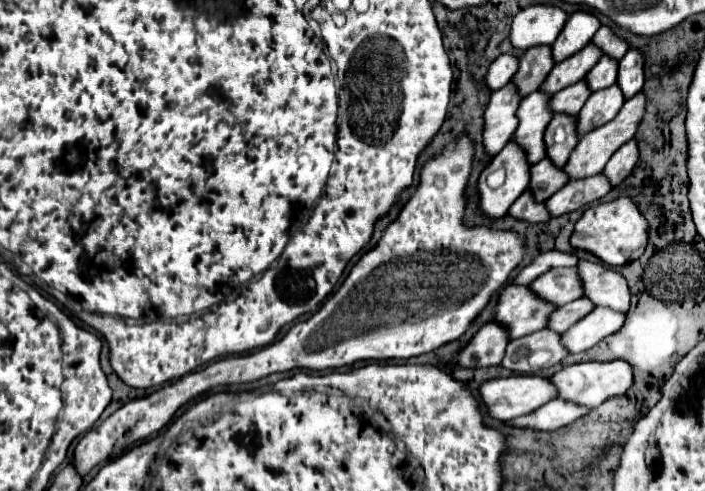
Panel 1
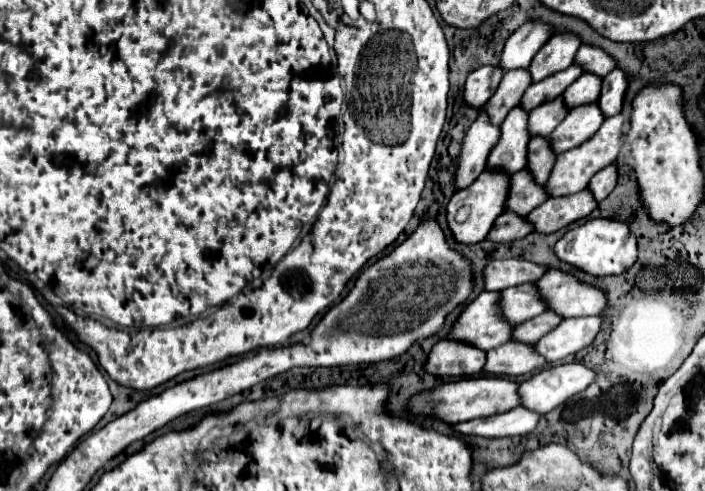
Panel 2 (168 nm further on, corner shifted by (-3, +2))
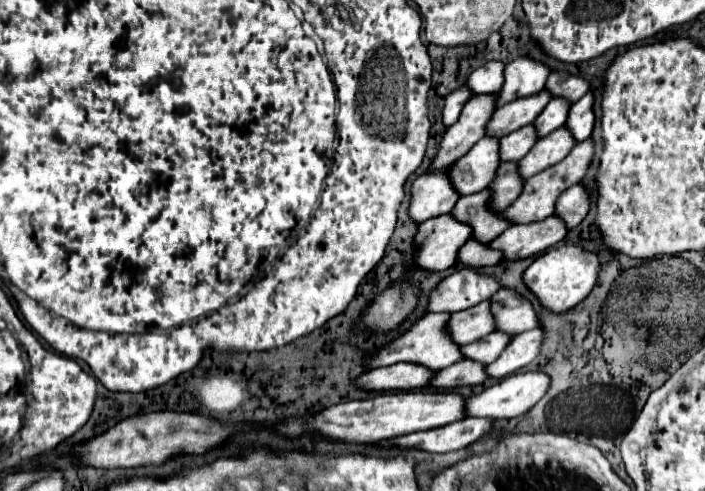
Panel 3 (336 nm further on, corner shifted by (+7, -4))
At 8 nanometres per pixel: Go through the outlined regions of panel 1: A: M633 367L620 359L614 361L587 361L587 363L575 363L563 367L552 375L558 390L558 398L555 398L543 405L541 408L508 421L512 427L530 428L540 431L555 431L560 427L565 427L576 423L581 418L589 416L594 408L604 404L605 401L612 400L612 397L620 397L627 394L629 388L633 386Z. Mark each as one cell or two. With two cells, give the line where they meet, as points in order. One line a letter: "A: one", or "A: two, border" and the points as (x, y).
A: two, border (558, 398), (587, 404), (592, 409)

